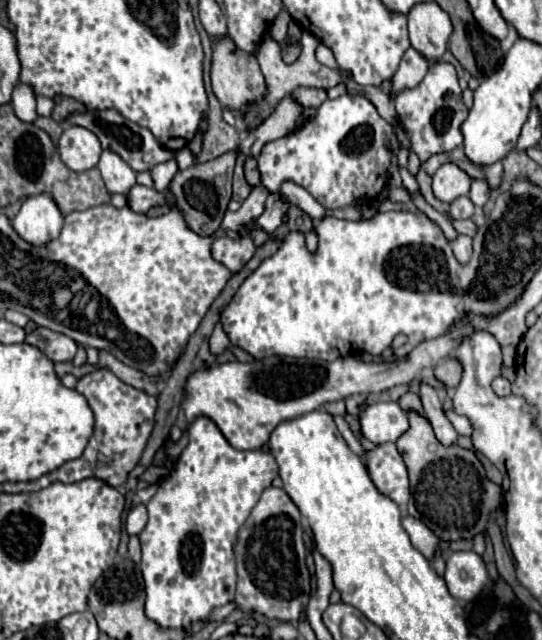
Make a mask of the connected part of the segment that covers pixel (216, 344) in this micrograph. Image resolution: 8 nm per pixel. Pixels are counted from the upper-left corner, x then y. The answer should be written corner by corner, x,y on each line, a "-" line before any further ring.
218,322
216,328
214,328
214,332
212,332
212,338
210,338
210,352
212,352
212,354
222,354
228,346
230,346
228,336
224,334
222,324

